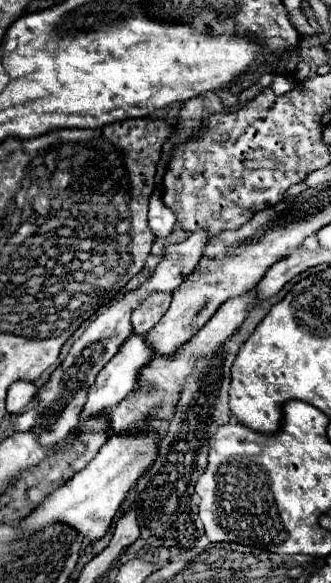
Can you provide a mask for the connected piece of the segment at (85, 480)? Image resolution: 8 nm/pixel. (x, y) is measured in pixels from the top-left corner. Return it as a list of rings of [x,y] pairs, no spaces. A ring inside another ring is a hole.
[[[125,435],[125,439],[107,439],[107,443],[101,447],[101,451],[93,457],[93,461],[85,469],[77,471],[63,487],[53,491],[31,511],[27,519],[23,519],[21,523],[23,531],[33,533],[49,525],[51,521],[65,521],[71,523],[73,529],[79,531],[83,537],[91,541],[101,539],[107,533],[127,491],[149,469],[155,457],[157,457],[155,441],[149,443],[149,439],[141,439],[141,435]]]

